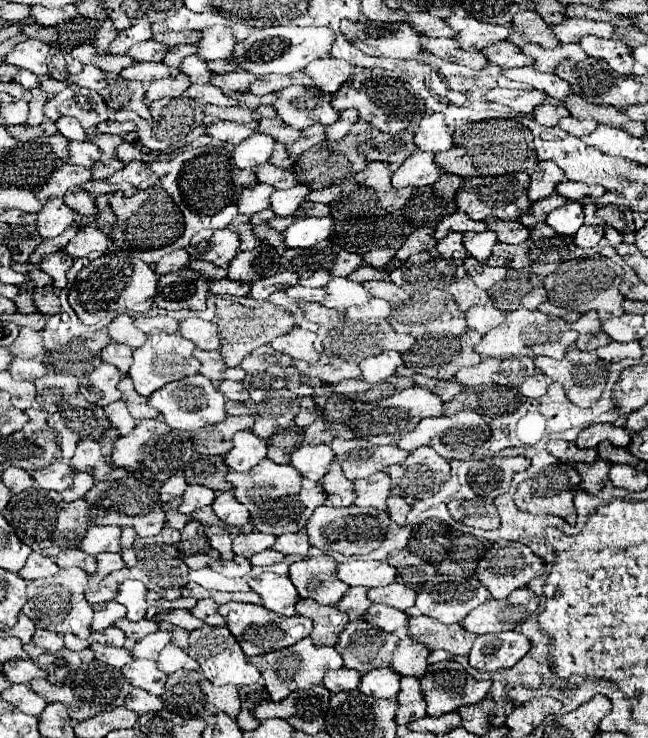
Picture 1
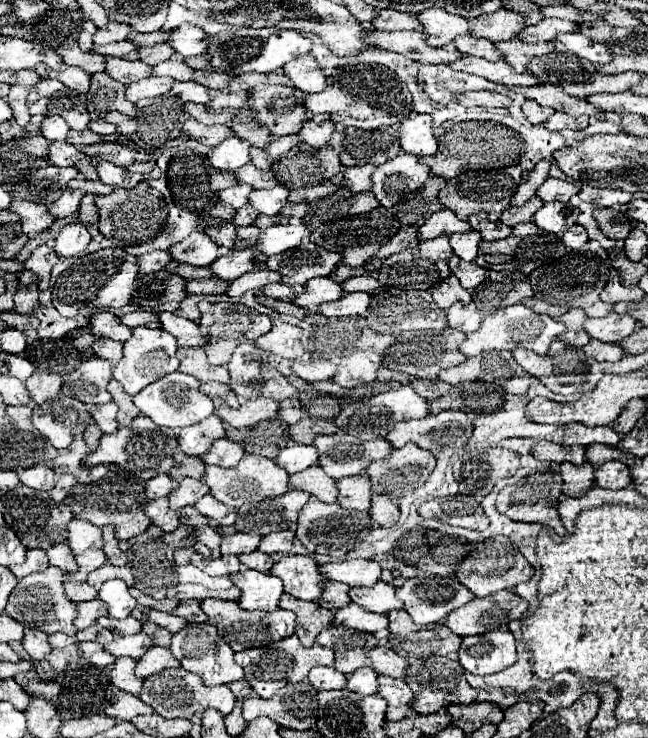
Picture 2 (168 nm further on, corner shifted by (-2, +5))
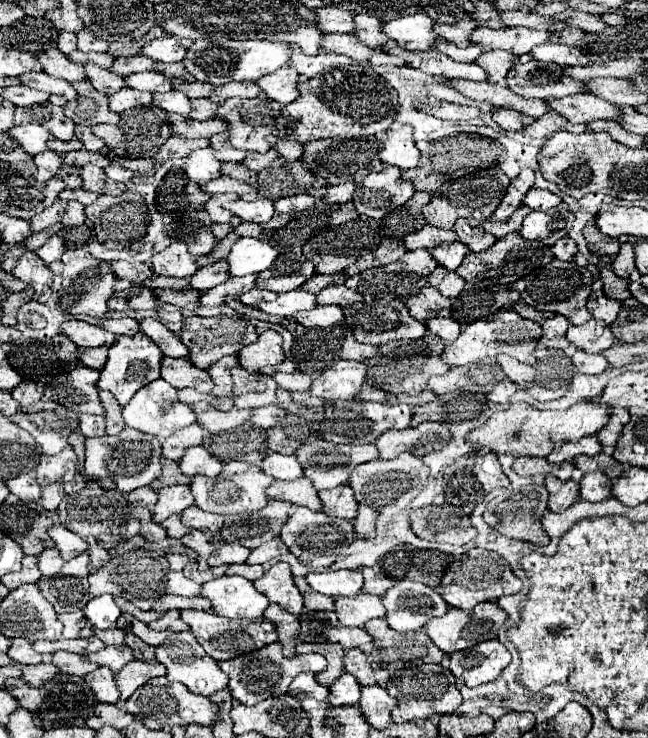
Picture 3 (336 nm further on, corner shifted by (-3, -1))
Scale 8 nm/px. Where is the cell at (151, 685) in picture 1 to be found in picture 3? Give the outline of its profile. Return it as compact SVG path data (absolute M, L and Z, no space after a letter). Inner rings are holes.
M97 668L95 672L87 674L83 680L85 680L87 686L95 692L95 698L97 698L99 702L117 704L117 700L119 700L119 690L117 690L117 686L115 686L115 674L113 674L113 670Z

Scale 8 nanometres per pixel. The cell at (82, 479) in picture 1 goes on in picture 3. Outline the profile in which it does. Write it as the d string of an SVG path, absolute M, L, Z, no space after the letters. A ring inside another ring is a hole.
M55 482L55 484L49 484L49 486L43 486L41 490L41 506L45 510L57 510L57 506L61 504L63 500L63 484L61 482Z

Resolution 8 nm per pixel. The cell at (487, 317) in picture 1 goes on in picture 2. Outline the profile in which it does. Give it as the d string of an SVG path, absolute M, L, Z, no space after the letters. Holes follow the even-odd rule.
M462 302L454 304L448 310L448 324L466 334L476 332L482 326L482 318L484 318L484 314L476 306L464 306Z

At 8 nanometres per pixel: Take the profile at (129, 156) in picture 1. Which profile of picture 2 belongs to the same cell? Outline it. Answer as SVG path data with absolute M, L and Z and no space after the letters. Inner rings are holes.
M100 142L92 146L84 146L82 152L88 156L96 156L100 160L108 160L116 166L130 166L132 162L136 162L136 150L118 142Z

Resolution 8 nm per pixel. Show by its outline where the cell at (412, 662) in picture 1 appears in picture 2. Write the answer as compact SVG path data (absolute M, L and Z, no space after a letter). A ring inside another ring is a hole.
M392 644L378 646L370 650L370 660L372 666L376 668L378 674L382 676L392 676L392 678L402 678L408 674L408 660L398 656L392 648Z

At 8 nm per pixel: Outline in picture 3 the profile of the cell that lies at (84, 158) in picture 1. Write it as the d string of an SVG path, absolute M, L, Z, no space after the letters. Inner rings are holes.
M43 150L41 154L35 154L33 156L35 160L35 166L37 166L37 174L35 174L35 180L49 180L57 174L57 170L61 168L61 156L51 152L51 150Z

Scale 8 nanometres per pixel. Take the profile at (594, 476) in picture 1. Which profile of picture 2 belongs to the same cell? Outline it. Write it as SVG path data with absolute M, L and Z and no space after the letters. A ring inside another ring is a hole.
M562 462L560 474L564 478L566 496L580 498L594 486L594 466L590 466L590 462L584 462L582 466L576 466L572 462Z

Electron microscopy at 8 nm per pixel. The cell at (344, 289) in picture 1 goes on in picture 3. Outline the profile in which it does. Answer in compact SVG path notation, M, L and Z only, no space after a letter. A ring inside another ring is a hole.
M291 290L287 294L279 294L273 302L255 302L257 310L263 310L267 314L291 318L301 310L311 310L315 308L315 296L305 290Z

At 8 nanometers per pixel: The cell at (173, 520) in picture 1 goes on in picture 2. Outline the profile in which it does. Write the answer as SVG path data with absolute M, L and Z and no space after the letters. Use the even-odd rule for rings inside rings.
M168 496L152 500L146 506L146 516L150 516L150 520L154 520L154 524L160 526L164 532L172 532L180 526L180 518L174 510L168 508Z

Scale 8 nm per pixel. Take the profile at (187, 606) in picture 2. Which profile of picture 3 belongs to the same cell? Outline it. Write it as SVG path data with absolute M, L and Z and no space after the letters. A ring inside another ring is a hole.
M169 610L169 612L165 612L161 618L157 618L155 622L151 622L149 628L153 628L153 630L167 630L167 632L189 630L187 624L179 618L179 610Z

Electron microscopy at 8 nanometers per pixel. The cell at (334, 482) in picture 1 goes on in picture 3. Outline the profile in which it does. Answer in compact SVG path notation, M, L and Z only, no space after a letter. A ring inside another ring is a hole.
M303 476L297 478L297 480L291 480L291 482L287 482L287 480L273 480L273 484L267 488L267 496L271 500L291 502L291 504L315 510L315 512L321 510L319 496L317 496L315 488Z

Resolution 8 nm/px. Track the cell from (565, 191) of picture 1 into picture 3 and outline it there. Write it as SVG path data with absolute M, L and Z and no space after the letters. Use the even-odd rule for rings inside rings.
M531 188L531 190L525 194L523 204L529 206L531 210L547 210L547 208L553 208L553 206L561 204L561 198L555 196L553 192L549 192L549 190Z

